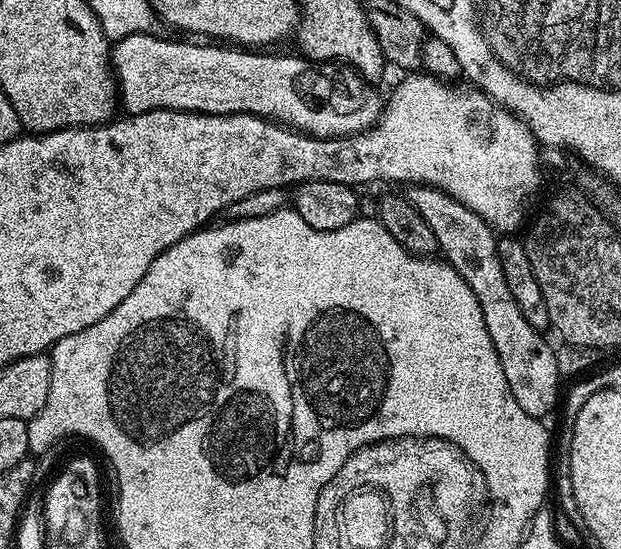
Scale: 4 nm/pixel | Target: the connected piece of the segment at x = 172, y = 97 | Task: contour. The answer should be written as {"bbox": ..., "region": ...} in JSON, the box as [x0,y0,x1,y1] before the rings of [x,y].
{"bbox":[110,32,382,138],"region":[[[139,32],[123,36],[121,40],[115,41],[110,48],[110,63],[116,78],[116,87],[118,89],[118,100],[125,113],[137,116],[150,110],[178,110],[179,112],[201,112],[202,114],[250,114],[251,116],[263,116],[265,120],[275,121],[277,124],[285,125],[298,132],[306,132],[310,136],[321,138],[339,138],[341,136],[357,136],[367,128],[373,127],[379,120],[382,111],[382,96],[375,92],[373,85],[365,80],[355,68],[347,63],[340,62],[313,62],[299,54],[293,56],[267,56],[264,50],[245,50],[240,46],[221,46],[216,42],[192,42],[196,44],[187,44],[187,39],[176,38],[180,40],[163,40],[157,34]]]}

